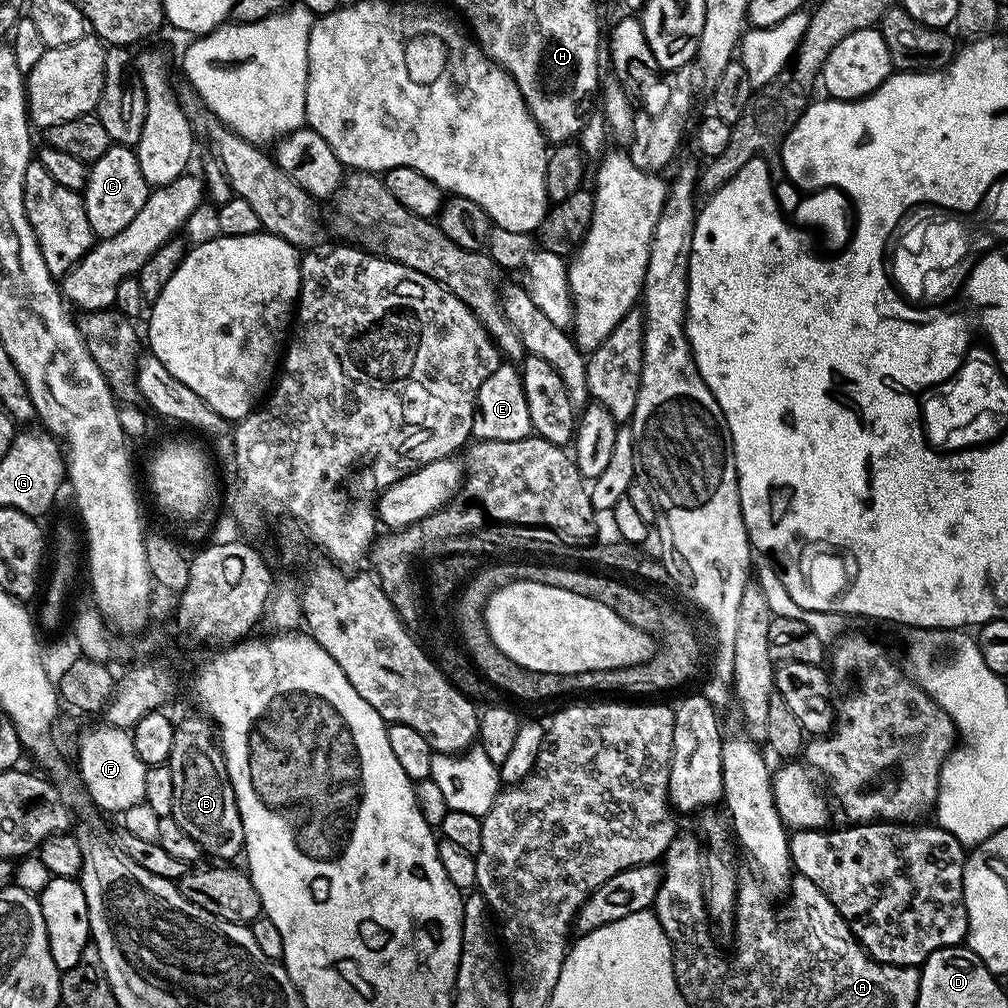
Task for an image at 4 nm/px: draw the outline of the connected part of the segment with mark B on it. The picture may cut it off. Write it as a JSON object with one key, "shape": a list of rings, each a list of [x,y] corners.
{"shape":[[[203,715],[188,716],[184,721],[176,724],[174,734],[174,750],[170,750],[168,769],[174,774],[174,810],[172,817],[198,842],[201,853],[205,857],[217,856],[217,861],[232,862],[235,856],[239,857],[244,851],[244,831],[242,830],[242,818],[238,810],[238,802],[234,798],[234,786],[230,782],[230,774],[226,770],[224,752],[220,749],[217,733],[211,719]]]}

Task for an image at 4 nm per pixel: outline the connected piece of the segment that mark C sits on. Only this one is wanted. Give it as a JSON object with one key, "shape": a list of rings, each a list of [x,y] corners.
{"shape":[[[113,144],[106,150],[106,154],[102,154],[102,158],[91,161],[88,181],[82,195],[93,237],[113,236],[126,230],[126,226],[130,226],[130,221],[134,219],[134,214],[138,214],[138,210],[142,210],[142,206],[148,201],[149,191],[149,184],[142,176],[139,160],[131,147]]]}

